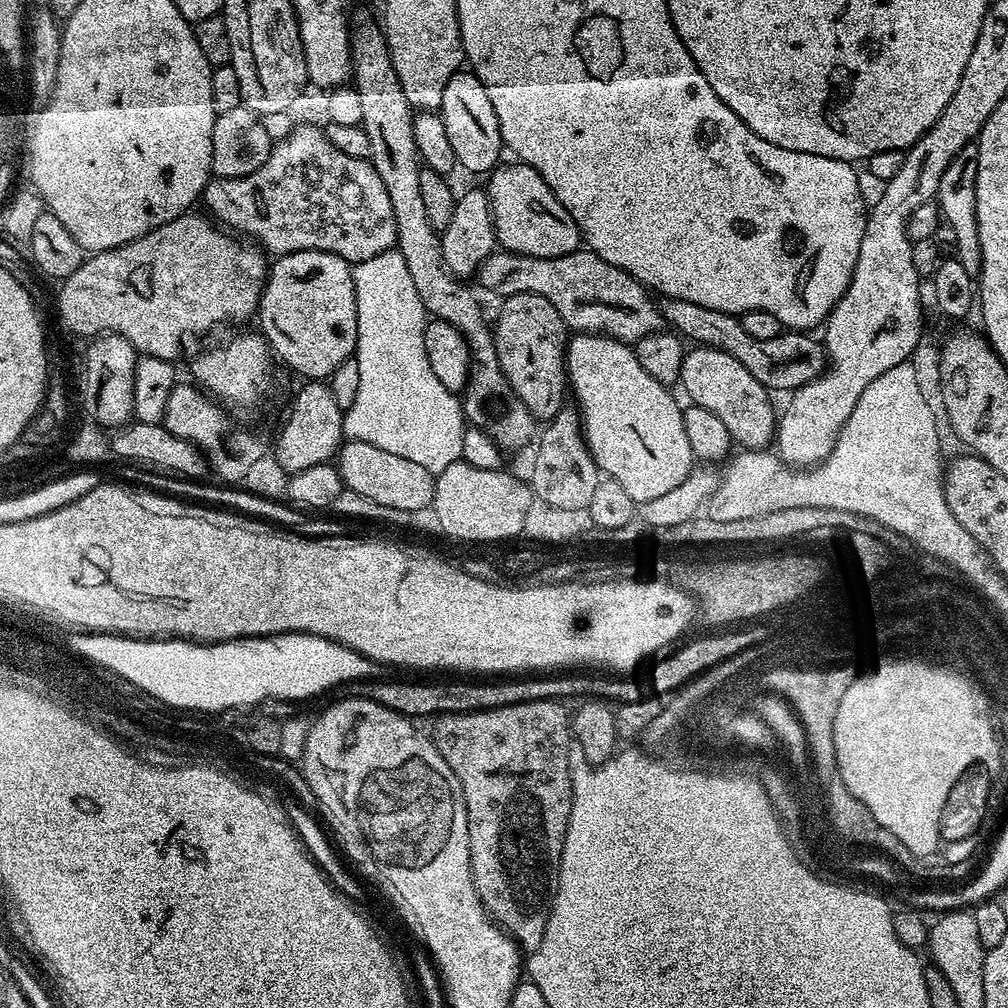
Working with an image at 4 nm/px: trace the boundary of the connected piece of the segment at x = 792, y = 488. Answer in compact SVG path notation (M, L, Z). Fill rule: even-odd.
M905 362L886 370L866 390L854 406L854 410L842 426L830 454L811 470L795 470L781 461L770 459L767 449L745 449L735 453L729 459L729 466L722 474L719 486L705 505L704 514L710 520L731 522L768 515L778 510L790 510L794 507L812 507L821 510L833 508L836 512L853 512L856 516L869 516L876 524L905 536L912 544L920 547L923 554L941 560L950 560L958 568L968 573L970 560L989 560L990 557L973 536L954 518L950 506L944 497L942 479L942 445L935 429L937 413L928 405L924 392L920 389L920 380L916 377L915 363Z

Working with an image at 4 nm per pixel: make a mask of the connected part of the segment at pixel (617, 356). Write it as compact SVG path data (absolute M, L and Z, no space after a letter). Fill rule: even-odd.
M599 334L573 335L566 344L566 367L568 369L570 392L571 395L572 392L576 395L574 404L579 411L581 421L584 425L584 440L588 443L588 449L592 452L594 462L599 466L601 473L603 473L607 479L618 482L618 484L626 490L626 494L635 502L643 502L650 498L662 498L662 494L674 490L674 486L681 484L681 482L691 474L694 467L694 457L690 450L690 441L686 439L686 426L684 425L682 404L679 404L679 402L668 393L671 392L669 385L658 382L653 376L646 374L642 362L638 362L635 351L633 351L629 345L614 339L613 336L602 336Z

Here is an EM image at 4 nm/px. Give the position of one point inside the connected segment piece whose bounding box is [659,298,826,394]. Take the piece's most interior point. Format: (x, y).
(783, 364)

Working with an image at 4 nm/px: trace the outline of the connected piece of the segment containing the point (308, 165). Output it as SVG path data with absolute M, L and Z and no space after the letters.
M297 123L293 127L292 133L284 140L277 140L273 143L270 158L266 158L266 162L258 170L254 170L254 174L246 174L238 178L217 176L209 179L208 185L204 187L202 193L202 204L209 208L207 211L217 225L223 226L236 234L245 232L248 235L245 237L254 238L255 243L262 246L263 251L273 257L285 256L298 250L322 250L330 254L338 254L342 259L347 260L349 264L355 266L361 264L366 258L374 258L378 254L391 252L396 248L394 206L390 206L390 194L386 194L386 186L382 186L382 178L378 178L378 170L374 170L372 161L369 159L350 158L350 154L342 154L342 150L338 150L328 141L321 125Z

